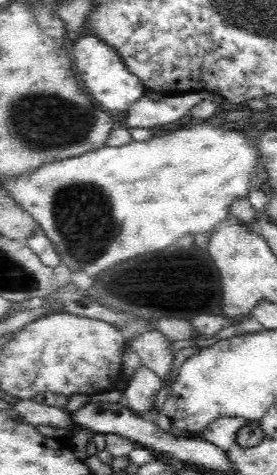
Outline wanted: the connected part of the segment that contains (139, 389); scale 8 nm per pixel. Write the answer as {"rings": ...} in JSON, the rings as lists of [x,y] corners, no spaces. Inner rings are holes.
{"rings":[[[141,364],[124,390],[123,398],[126,405],[135,414],[146,418],[154,409],[155,398],[161,390],[162,383],[163,380],[154,370],[149,370]]]}

